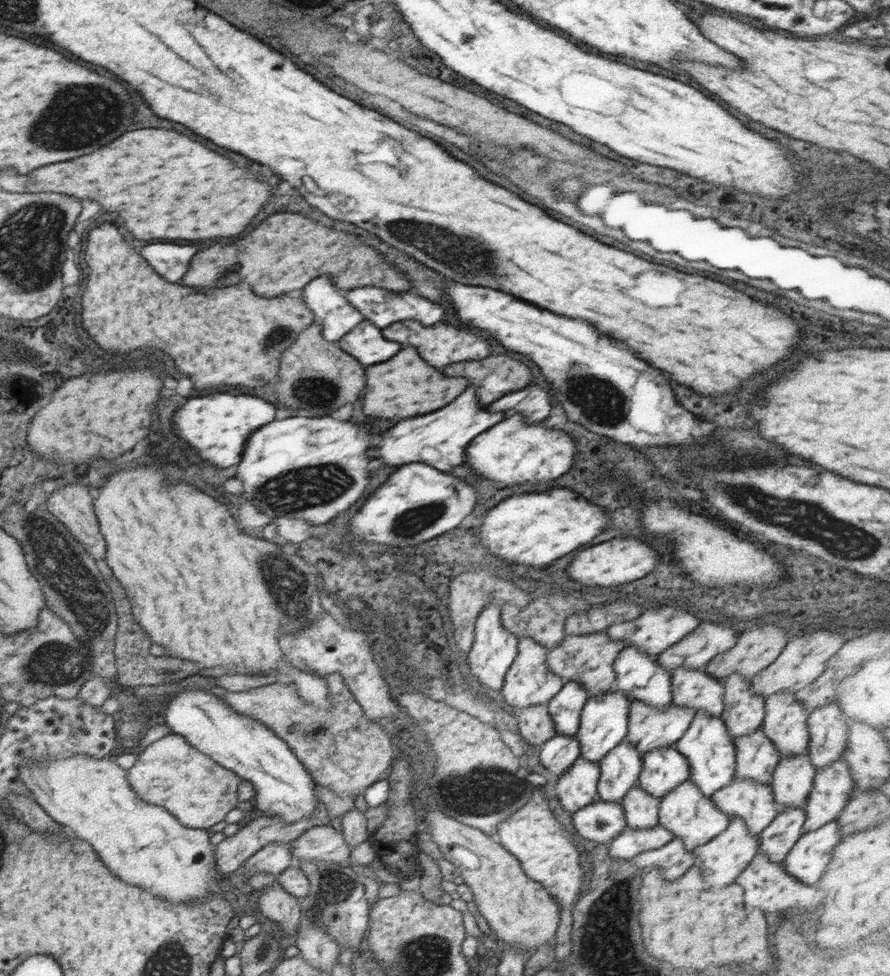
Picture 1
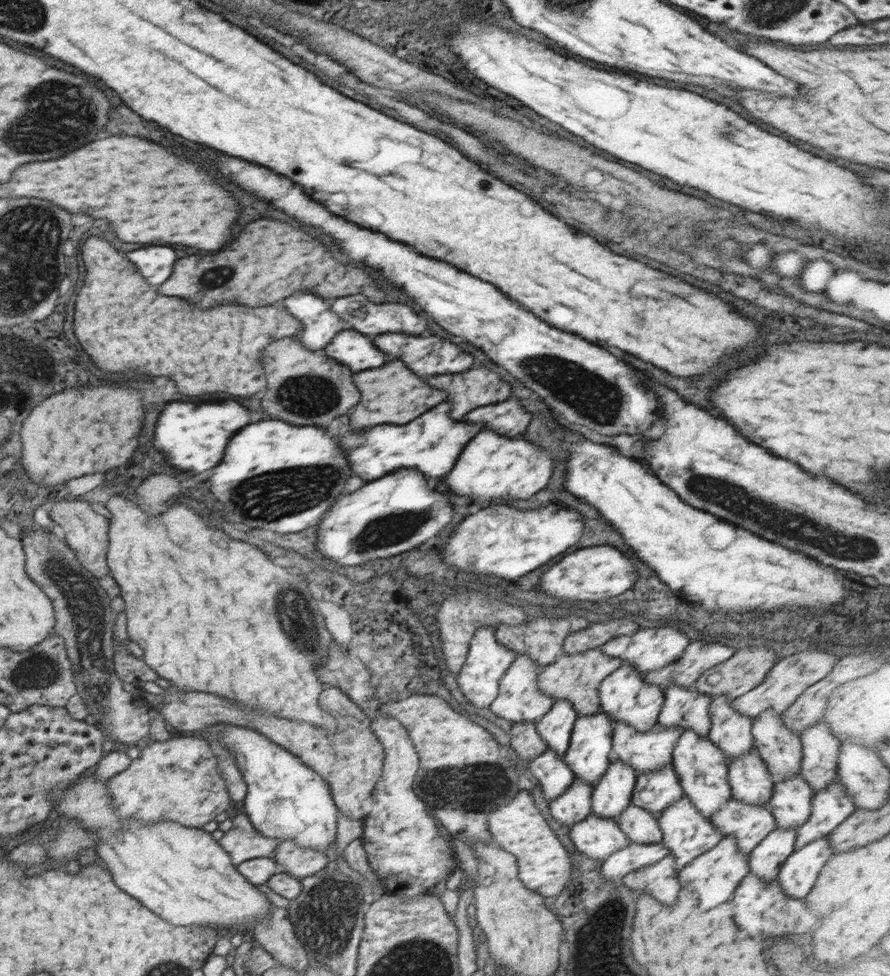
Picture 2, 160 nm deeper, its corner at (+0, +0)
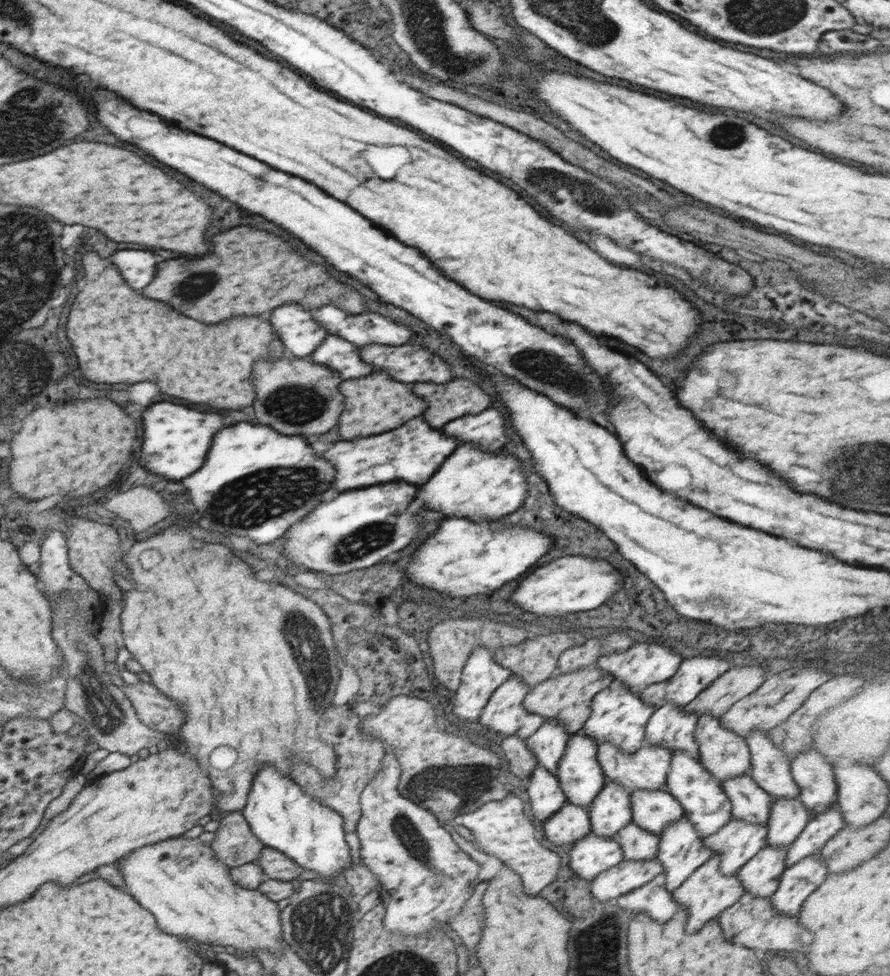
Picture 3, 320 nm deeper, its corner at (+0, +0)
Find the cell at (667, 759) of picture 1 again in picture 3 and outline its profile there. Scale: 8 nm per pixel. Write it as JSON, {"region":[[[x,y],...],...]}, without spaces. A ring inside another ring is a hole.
{"region":[[[663,789],[656,791],[634,791],[630,794],[631,820],[642,830],[655,835],[675,820],[684,816],[684,809],[669,792]]]}

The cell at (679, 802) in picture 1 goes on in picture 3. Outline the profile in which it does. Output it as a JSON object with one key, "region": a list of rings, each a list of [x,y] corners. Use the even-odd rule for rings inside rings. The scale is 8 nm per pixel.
{"region":[[[685,816],[669,824],[659,835],[656,856],[664,868],[665,887],[668,892],[672,893],[696,871],[696,868],[700,868],[713,855],[711,850],[712,848],[703,844],[703,839],[696,832],[694,825]]]}

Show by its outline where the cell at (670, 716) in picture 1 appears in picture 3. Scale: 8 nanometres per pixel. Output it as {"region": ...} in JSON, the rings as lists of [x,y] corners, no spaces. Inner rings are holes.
{"region":[[[604,742],[598,744],[597,759],[601,764],[604,776],[607,782],[617,782],[621,784],[630,794],[632,792],[646,790],[656,791],[664,788],[667,779],[668,771],[671,767],[672,750],[669,748],[662,748],[661,746],[652,746],[651,744],[644,744],[636,752],[621,752],[611,742]]]}

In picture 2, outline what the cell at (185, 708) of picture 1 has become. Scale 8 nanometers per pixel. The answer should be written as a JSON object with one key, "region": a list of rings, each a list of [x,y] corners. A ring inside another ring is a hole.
{"region":[[[220,724],[195,733],[216,737],[219,744],[235,758],[247,784],[244,810],[260,834],[282,841],[293,840],[302,848],[314,850],[326,851],[335,842],[339,808],[335,805],[328,783],[292,750],[266,740],[262,733],[250,728],[246,730]]]}

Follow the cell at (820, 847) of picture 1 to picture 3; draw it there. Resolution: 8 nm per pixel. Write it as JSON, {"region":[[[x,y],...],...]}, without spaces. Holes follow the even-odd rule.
{"region":[[[820,852],[786,867],[776,892],[769,897],[771,905],[782,914],[797,916],[807,896],[824,882],[828,874]]]}

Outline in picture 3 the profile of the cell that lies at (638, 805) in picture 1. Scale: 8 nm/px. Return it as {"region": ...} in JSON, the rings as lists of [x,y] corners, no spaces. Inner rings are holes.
{"region":[[[631,821],[616,834],[622,847],[623,860],[652,860],[657,856],[659,835],[642,830]]]}

